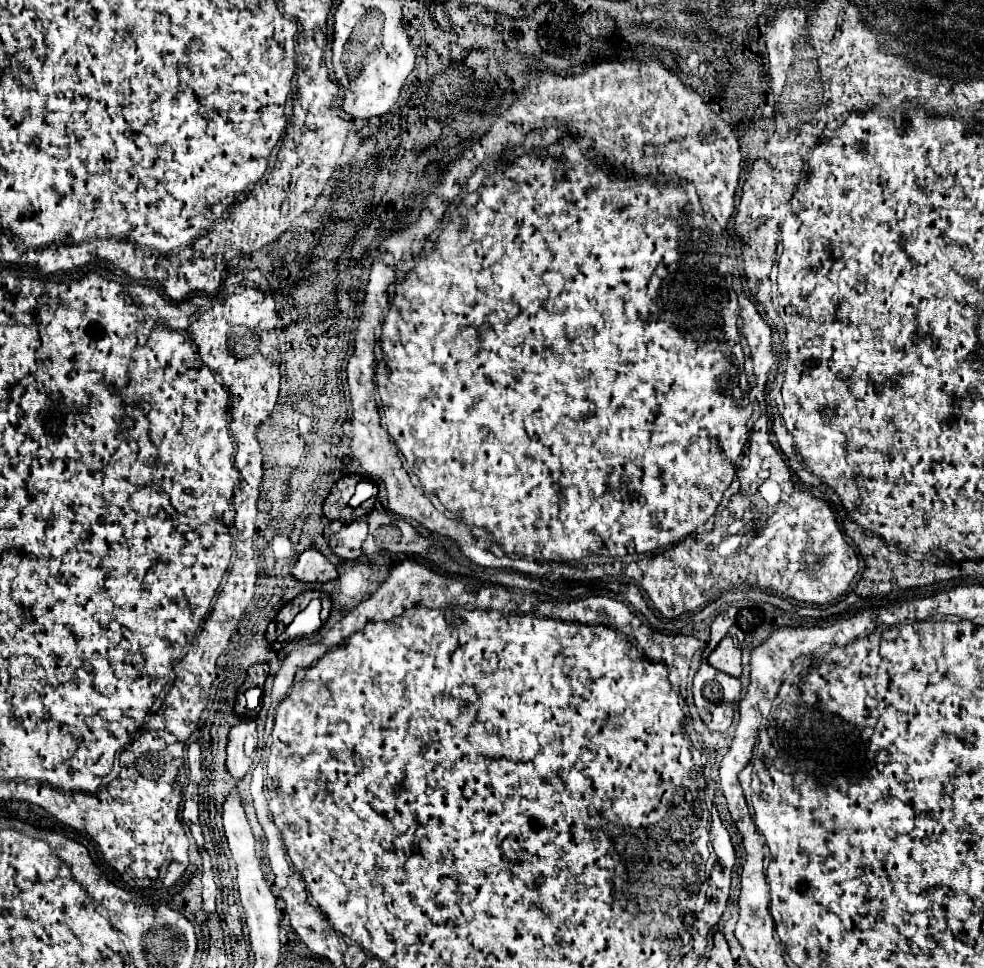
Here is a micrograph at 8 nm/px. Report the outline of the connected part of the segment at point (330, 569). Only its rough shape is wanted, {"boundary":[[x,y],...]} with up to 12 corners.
{"boundary":[[316,548],[298,556],[292,576],[298,582],[336,580],[338,572]]}

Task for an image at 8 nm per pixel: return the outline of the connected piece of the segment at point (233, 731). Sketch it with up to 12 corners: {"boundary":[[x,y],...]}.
{"boundary":[[256,722],[230,728],[226,768],[242,780],[258,748]]}

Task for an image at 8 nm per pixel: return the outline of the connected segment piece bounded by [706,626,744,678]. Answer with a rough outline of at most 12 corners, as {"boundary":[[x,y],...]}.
{"boundary":[[732,626],[706,658],[720,672],[740,676],[744,632]]}

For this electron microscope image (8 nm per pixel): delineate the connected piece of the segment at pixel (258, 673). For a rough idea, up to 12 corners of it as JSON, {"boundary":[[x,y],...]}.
{"boundary":[[254,664],[248,668],[248,678],[240,686],[246,692],[252,686],[262,688],[268,665]]}

